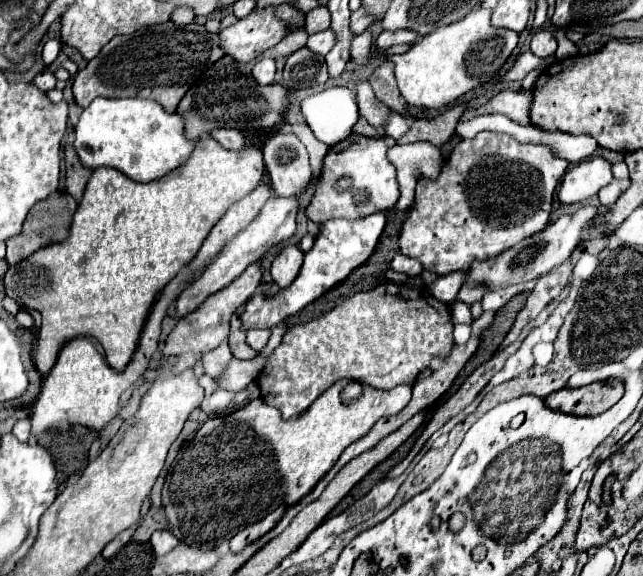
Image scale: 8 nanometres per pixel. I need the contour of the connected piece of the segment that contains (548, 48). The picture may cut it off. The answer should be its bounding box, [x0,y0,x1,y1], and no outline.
[530,31,556,57]

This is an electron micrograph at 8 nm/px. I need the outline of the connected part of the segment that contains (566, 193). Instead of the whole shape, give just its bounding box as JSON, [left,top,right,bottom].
[558,157,612,205]

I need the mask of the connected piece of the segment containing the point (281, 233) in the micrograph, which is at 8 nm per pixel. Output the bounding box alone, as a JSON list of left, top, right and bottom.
[176,195,298,317]

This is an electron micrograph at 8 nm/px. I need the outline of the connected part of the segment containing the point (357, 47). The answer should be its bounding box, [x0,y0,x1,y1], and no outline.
[350,31,372,63]

